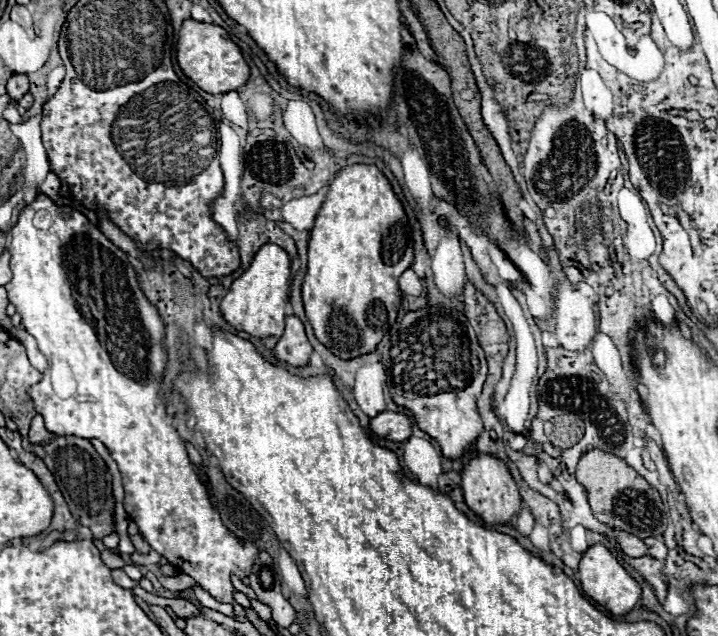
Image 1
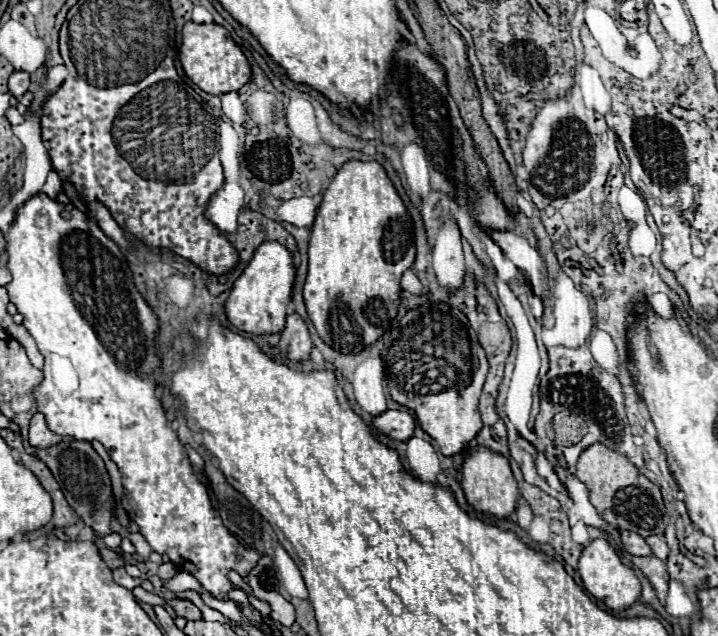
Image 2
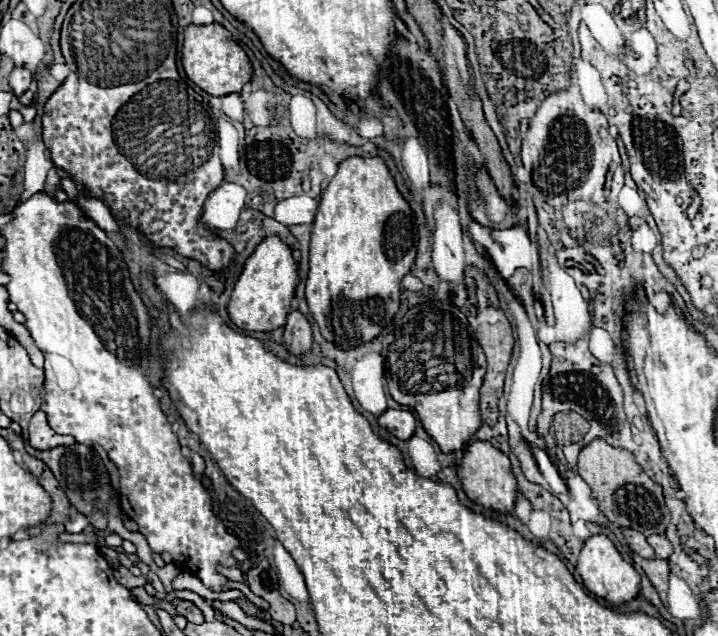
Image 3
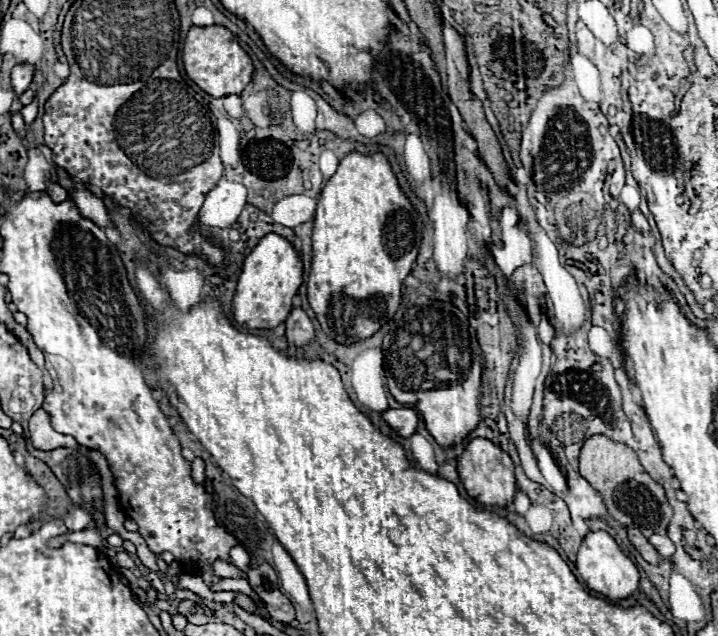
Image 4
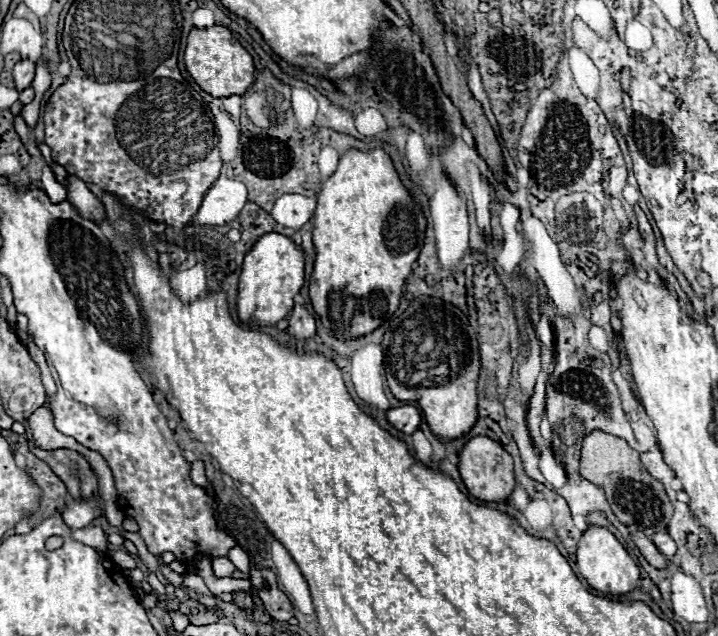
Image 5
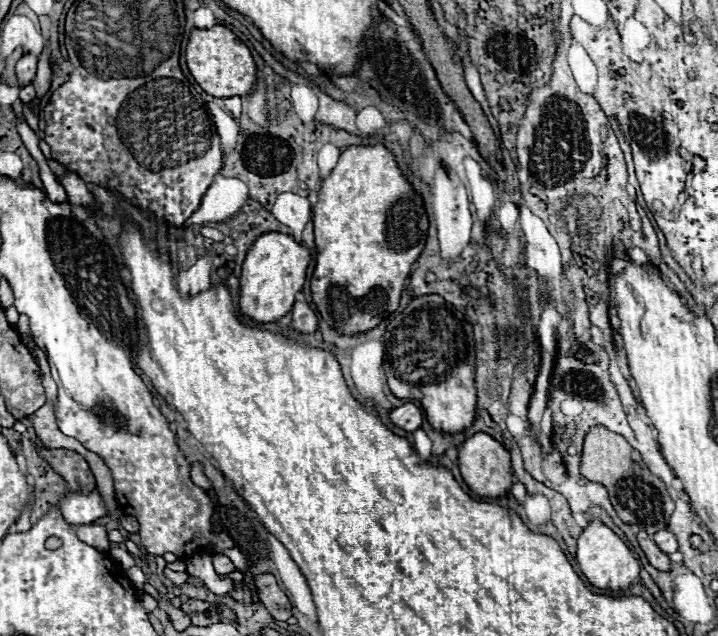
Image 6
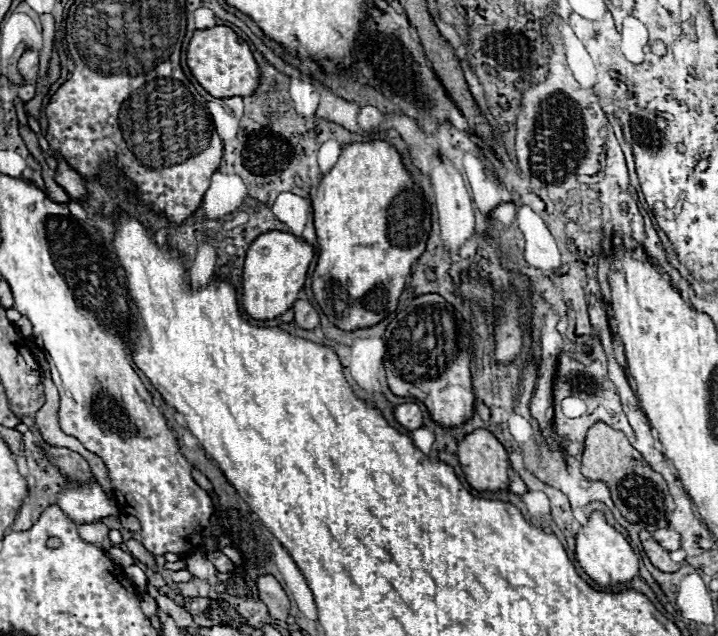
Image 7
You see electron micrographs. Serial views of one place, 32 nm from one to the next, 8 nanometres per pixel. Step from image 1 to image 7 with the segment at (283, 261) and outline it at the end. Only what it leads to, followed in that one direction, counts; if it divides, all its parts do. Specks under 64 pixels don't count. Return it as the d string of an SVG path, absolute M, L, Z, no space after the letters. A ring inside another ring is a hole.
M270 230L260 234L250 244L244 260L244 274L242 274L244 310L254 320L272 320L284 314L286 310L290 310L298 298L298 292L306 282L306 274L312 258L314 258L314 246L308 244L304 238L296 238L294 234L280 230Z

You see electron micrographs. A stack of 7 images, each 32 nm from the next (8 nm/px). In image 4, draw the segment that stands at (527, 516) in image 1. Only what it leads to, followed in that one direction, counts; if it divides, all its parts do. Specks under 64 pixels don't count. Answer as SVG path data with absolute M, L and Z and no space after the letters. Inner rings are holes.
M518 488L518 490L516 490L516 494L514 494L514 508L516 508L516 512L524 516L524 514L526 514L526 510L528 510L528 506L530 506L528 496Z

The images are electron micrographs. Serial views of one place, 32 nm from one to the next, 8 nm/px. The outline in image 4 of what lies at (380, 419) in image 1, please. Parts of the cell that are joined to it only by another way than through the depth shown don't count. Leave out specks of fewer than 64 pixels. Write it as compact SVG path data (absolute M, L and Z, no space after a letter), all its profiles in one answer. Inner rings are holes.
M390 408L384 412L382 418L404 438L412 436L418 426L418 412L414 408Z

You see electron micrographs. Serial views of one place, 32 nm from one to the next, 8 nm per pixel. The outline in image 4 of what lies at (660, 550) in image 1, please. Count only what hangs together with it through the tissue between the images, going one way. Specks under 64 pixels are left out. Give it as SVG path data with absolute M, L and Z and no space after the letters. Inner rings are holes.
M652 534L650 544L654 544L654 548L658 548L658 554L662 558L670 558L674 554L674 550L676 550L674 542L666 534Z

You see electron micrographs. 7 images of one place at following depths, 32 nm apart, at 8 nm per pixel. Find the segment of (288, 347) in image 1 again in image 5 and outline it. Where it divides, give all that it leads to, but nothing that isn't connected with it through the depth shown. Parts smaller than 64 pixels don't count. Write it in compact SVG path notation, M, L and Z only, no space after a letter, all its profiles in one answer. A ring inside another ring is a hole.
M294 304L294 310L290 314L288 334L294 336L296 340L304 340L304 338L316 334L316 318L306 308L306 304Z

